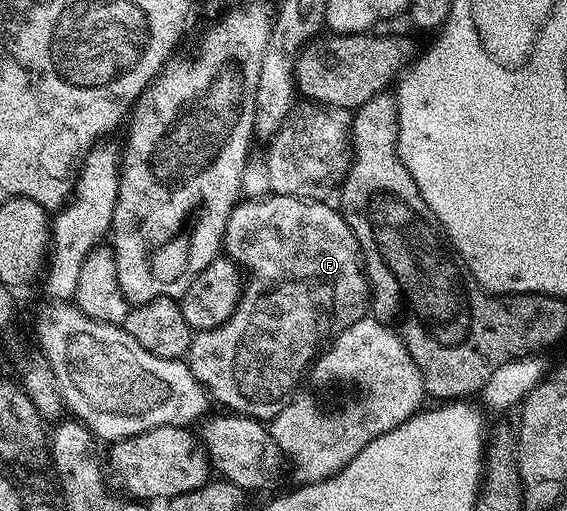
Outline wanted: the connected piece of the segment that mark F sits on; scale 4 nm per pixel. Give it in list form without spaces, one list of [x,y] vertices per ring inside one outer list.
[[[263,195],[258,199],[243,199],[235,206],[235,210],[229,215],[225,235],[223,236],[222,252],[239,267],[245,274],[245,284],[242,286],[239,302],[233,311],[233,315],[221,327],[210,329],[204,333],[196,332],[191,339],[191,349],[187,352],[186,360],[191,367],[191,373],[207,390],[212,402],[220,401],[224,410],[244,417],[254,417],[255,420],[264,423],[270,422],[272,417],[291,400],[293,394],[300,388],[305,374],[315,364],[315,358],[327,348],[328,344],[341,335],[353,323],[357,323],[369,313],[369,286],[367,275],[363,272],[361,258],[359,256],[359,244],[353,235],[353,231],[347,226],[347,221],[338,208],[335,209],[326,200],[303,201],[299,197],[280,197],[278,195]]]

